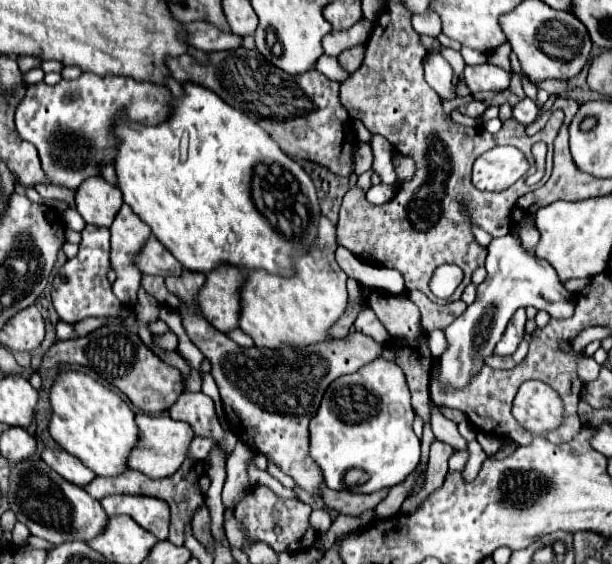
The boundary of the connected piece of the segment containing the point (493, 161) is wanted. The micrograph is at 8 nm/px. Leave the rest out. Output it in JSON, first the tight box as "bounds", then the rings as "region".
{"bounds":[473,148,529,192],"region":[[[491,148],[473,164],[473,184],[479,190],[501,192],[515,184],[529,168],[523,152],[517,148]]]}

